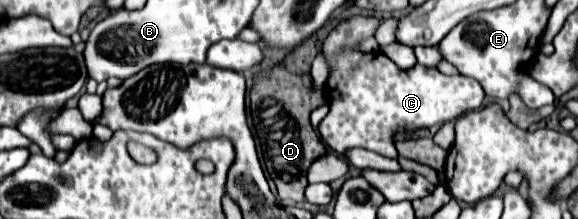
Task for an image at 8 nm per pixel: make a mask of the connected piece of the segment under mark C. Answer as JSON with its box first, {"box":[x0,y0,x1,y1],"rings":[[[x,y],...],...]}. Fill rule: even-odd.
{"box":[318,16,484,159],"rings":[[[364,16],[350,18],[346,22],[338,24],[338,28],[334,28],[330,32],[330,36],[326,38],[324,48],[322,48],[326,60],[332,66],[332,74],[326,82],[326,96],[330,100],[330,112],[320,122],[318,130],[322,134],[322,140],[328,144],[328,148],[340,156],[344,156],[350,148],[364,148],[364,150],[397,159],[398,153],[393,140],[396,130],[415,131],[416,128],[432,128],[432,126],[444,124],[448,120],[454,120],[454,118],[462,116],[464,112],[478,110],[478,108],[482,108],[482,102],[484,102],[484,90],[474,78],[466,78],[460,74],[444,76],[436,68],[428,68],[422,64],[416,64],[410,70],[402,70],[384,54],[358,52],[356,50],[358,42],[364,38],[370,38],[374,34],[374,30],[378,28],[378,24],[380,22],[376,18],[364,18]]]}

